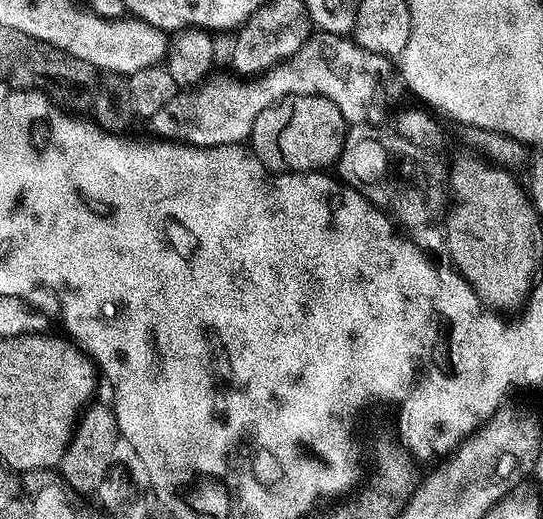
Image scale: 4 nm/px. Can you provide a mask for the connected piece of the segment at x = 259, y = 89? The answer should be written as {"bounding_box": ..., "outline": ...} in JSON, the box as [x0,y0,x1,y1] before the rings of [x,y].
{"bounding_box":[147,31,387,149],"outline":[[[317,31],[308,37],[294,57],[276,65],[274,69],[254,76],[252,79],[238,79],[233,75],[228,75],[229,77],[210,76],[200,86],[194,98],[189,96],[192,95],[189,93],[178,94],[171,99],[171,103],[167,103],[167,107],[155,111],[155,115],[147,118],[147,125],[157,132],[154,134],[158,138],[172,143],[194,145],[200,149],[220,145],[239,145],[252,138],[255,119],[259,119],[263,110],[270,109],[278,101],[284,101],[287,97],[302,97],[303,95],[331,99],[331,103],[339,107],[343,119],[350,126],[363,124],[370,120],[369,113],[381,113],[385,109],[385,65],[387,65],[387,59],[382,53],[367,51],[357,44],[356,40],[340,33]]]}

